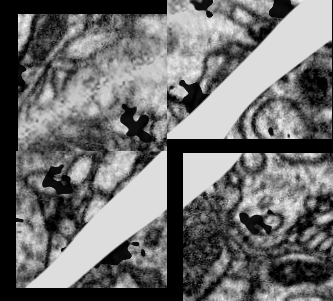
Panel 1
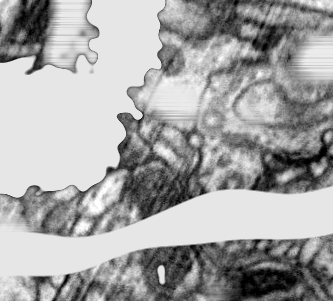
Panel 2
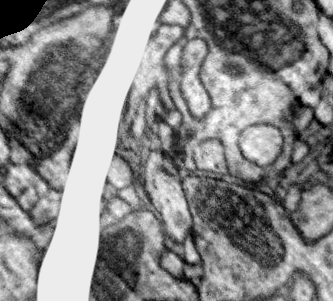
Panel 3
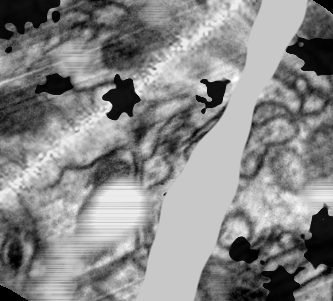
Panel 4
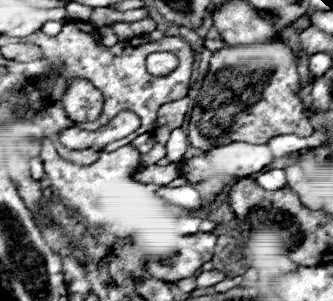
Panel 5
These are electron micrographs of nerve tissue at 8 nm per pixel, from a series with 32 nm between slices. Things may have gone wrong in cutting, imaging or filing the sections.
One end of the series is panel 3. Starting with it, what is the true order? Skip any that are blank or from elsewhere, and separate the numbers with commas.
3, 4, 5, 1, 2

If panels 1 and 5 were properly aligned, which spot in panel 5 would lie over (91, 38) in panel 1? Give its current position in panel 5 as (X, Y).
(136, 288)

